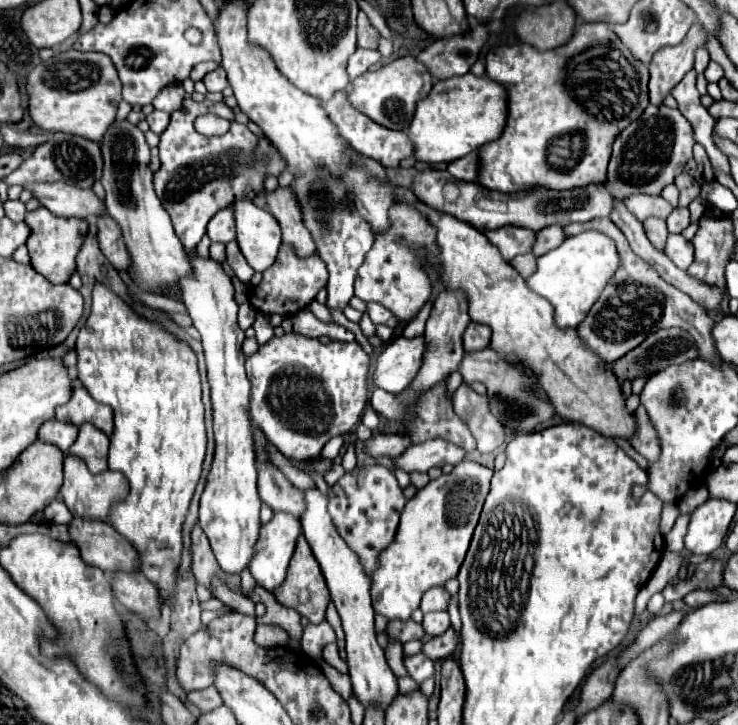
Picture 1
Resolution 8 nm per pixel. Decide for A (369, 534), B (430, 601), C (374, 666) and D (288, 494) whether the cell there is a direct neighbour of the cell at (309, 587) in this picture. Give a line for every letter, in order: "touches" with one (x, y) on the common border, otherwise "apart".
A: apart
B: apart
C: touches (319, 566)
D: apart

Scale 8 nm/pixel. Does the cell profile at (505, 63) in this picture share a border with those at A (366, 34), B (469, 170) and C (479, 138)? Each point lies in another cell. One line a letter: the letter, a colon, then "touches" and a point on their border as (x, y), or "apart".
A: apart
B: touches (477, 166)
C: touches (506, 112)

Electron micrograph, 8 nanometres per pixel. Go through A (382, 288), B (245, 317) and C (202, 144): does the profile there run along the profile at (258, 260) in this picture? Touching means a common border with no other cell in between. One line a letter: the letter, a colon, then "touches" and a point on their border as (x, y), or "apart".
A: apart
B: apart
C: touches (242, 198)

